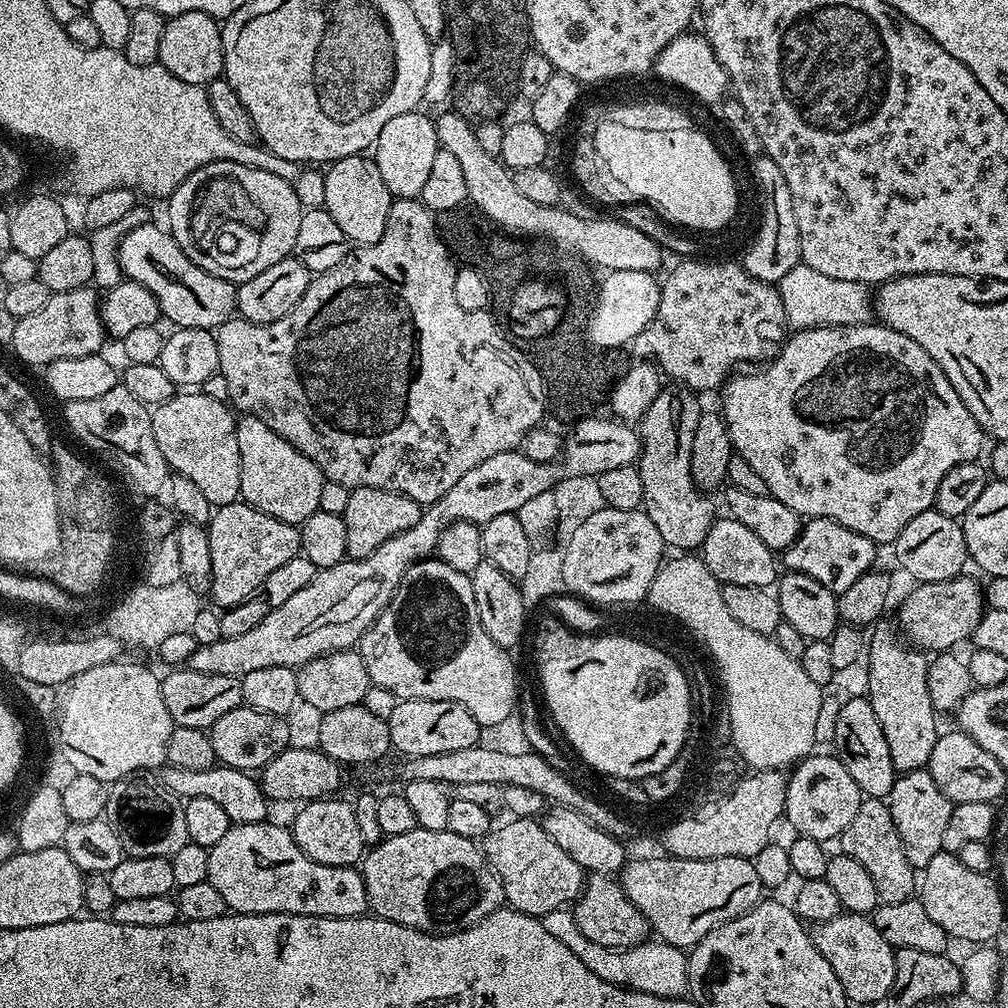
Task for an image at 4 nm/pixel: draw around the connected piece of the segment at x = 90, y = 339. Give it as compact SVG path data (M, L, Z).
M85 286L65 292L53 292L46 306L38 314L16 320L12 328L12 348L24 364L43 366L58 362L58 358L94 356L106 341L104 323L100 317L100 300L91 287Z

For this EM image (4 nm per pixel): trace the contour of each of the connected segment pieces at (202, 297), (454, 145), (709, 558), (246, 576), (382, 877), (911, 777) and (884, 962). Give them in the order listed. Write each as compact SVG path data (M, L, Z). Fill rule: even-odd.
M156 222L142 224L122 237L119 248L123 275L138 282L154 294L160 315L176 328L207 328L214 330L233 319L236 311L237 285L223 280L213 272L202 270L178 246L172 233Z
M449 110L442 113L440 117L437 115L434 123L441 149L454 154L456 161L462 165L468 200L477 213L485 214L487 211L501 223L508 223L509 228L519 228L520 231L526 232L542 232L551 236L551 241L556 246L564 244L564 248L576 248L576 252L584 252L584 256L588 256L588 261L597 266L602 264L606 270L642 270L651 273L657 271L662 248L653 236L647 236L642 230L630 226L619 218L613 220L593 218L589 224L584 224L584 215L580 220L576 220L579 211L567 211L560 208L561 206L539 204L531 198L518 200L518 194L511 189L512 177L509 169L505 168L497 157L486 154L486 150L478 143L475 127L465 116L455 110Z
M727 514L721 516L721 520L720 517L713 519L710 530L698 549L705 569L714 580L719 580L721 585L772 588L778 579L777 553L772 552L770 546L766 546L766 542L761 542L749 528L742 526L742 522Z
M243 502L219 505L206 529L212 567L211 603L220 610L232 608L238 602L257 595L277 566L301 555L300 529L297 525L270 518L270 514L262 514L262 510Z
M415 828L407 834L394 834L373 844L362 857L362 871L368 907L382 920L398 922L419 932L443 934L461 932L496 912L505 903L500 880L488 864L477 841L462 838L462 834Z
M922 767L897 775L886 803L890 810L890 818L894 818L894 830L898 830L898 838L902 838L906 858L910 858L910 866L922 870L926 862L934 858L934 854L942 851L942 834L950 823L950 814L954 807L952 801L946 798L946 794L942 794L942 790L938 790L927 767Z
M844 912L830 918L830 922L813 924L810 935L818 954L830 962L834 974L838 974L838 982L842 982L842 990L853 1005L887 1001L888 992L894 986L896 973L896 953L878 934L878 926L867 915L859 912Z

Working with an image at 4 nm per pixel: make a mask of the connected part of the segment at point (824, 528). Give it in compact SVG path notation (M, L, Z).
M817 516L801 527L798 538L783 552L782 564L787 571L806 574L822 582L826 590L839 594L850 590L850 586L854 586L862 574L873 571L876 552L878 546L870 538L838 522Z

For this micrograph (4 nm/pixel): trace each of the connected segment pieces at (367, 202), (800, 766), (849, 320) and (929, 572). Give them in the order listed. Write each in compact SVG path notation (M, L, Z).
M361 154L334 160L327 165L324 181L326 202L323 208L328 211L330 218L334 218L334 222L338 222L348 241L356 246L378 242L378 238L382 238L382 230L386 230L386 218L394 198L390 190L386 190L386 182L382 182L375 159Z
M816 755L805 756L791 769L784 816L792 823L796 836L814 838L821 842L835 841L844 833L846 826L850 826L854 814L858 814L862 793L858 790L858 782L850 778L846 766L842 766L842 762L835 755Z
M803 262L796 264L794 270L786 274L778 287L788 323L796 330L867 324L874 312L869 289L865 285L842 282L842 278L826 278L826 274L810 270L810 266Z
M935 510L918 514L918 518L906 522L902 534L898 534L894 542L895 548L901 570L921 584L952 580L961 575L965 571L964 564L969 563L963 523L955 516L947 516Z

